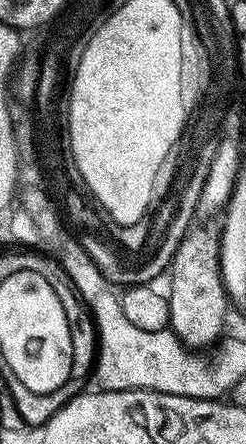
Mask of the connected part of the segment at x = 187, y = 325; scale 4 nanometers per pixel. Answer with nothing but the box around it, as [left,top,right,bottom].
[166,223,230,351]

